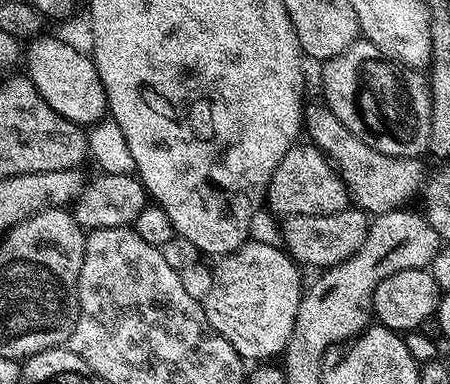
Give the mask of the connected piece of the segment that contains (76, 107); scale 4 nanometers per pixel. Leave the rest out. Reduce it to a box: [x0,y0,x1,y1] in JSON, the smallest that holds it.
[24,32,107,124]

